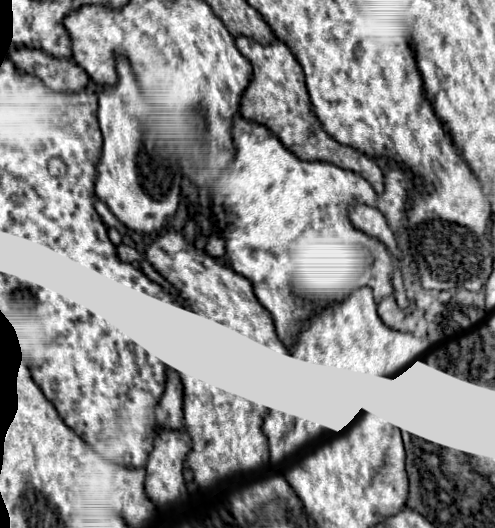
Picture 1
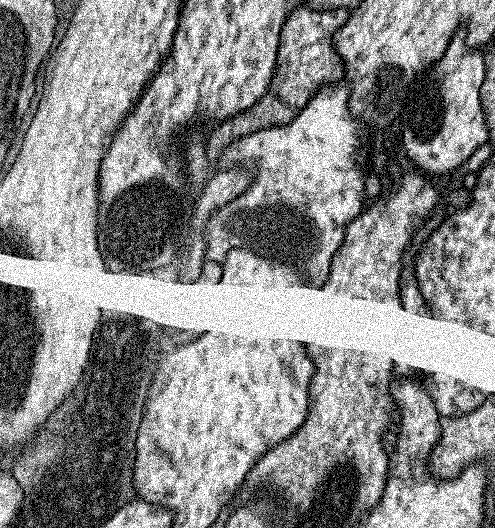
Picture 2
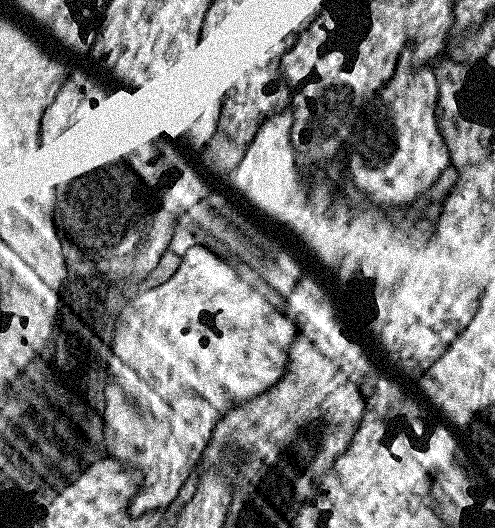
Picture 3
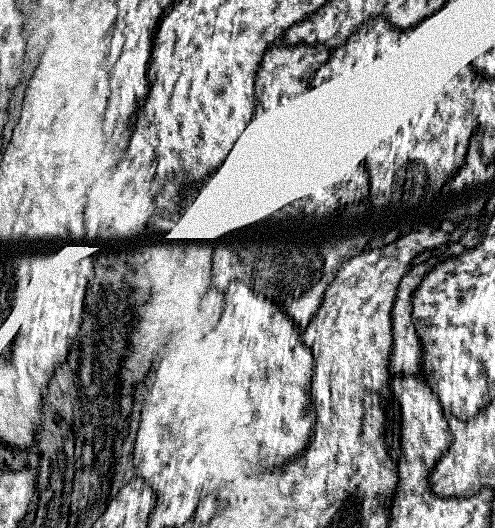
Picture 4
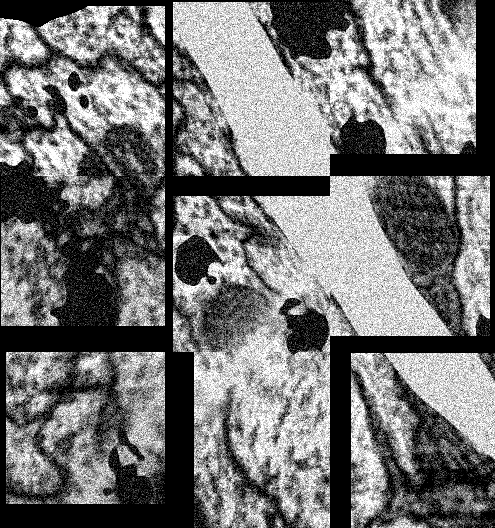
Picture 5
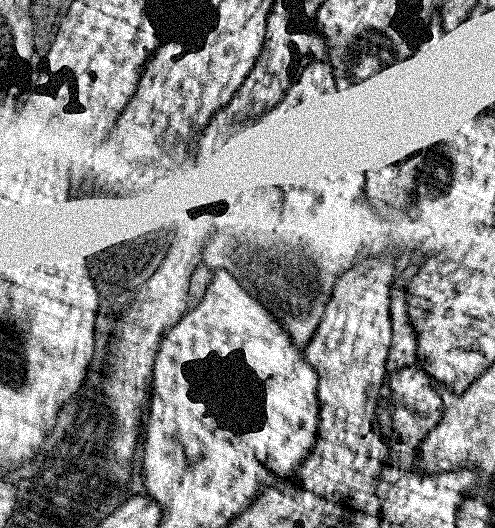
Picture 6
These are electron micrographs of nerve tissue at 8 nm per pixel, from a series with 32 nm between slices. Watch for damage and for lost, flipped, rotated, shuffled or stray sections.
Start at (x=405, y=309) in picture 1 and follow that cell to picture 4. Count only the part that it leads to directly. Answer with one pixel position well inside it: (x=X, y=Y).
(x=212, y=304)

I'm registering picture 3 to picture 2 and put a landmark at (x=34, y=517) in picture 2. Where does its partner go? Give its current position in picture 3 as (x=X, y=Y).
(x=8, y=468)

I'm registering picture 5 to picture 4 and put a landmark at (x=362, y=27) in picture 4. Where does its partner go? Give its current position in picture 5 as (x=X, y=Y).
(x=124, y=61)

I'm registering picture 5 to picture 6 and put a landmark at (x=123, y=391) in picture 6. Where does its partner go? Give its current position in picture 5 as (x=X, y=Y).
(x=403, y=423)

